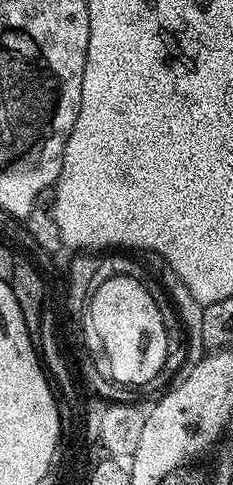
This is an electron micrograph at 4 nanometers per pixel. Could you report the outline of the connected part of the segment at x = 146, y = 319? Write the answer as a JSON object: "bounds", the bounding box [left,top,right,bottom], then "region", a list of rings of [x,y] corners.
{"bounds":[88,278,168,388],"region":[[[114,278],[104,281],[100,285],[94,295],[88,298],[88,304],[94,309],[94,326],[98,326],[98,334],[102,334],[102,342],[106,342],[106,350],[110,350],[110,362],[114,362],[114,379],[115,383],[122,385],[122,388],[137,388],[148,384],[160,372],[160,368],[164,364],[164,356],[168,352],[168,336],[164,332],[164,320],[162,319],[163,307],[158,307],[158,302],[144,288],[145,285],[141,281],[130,278]]]}

